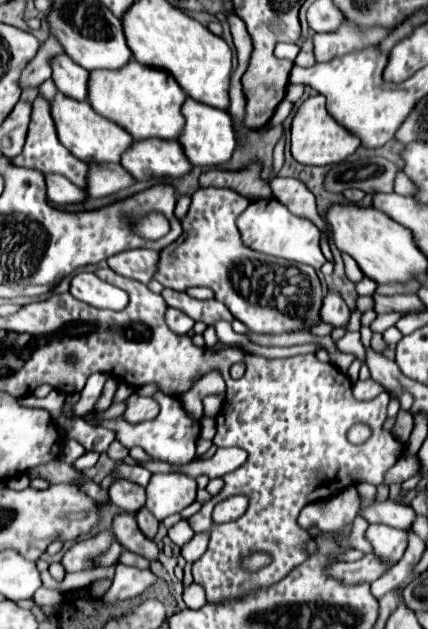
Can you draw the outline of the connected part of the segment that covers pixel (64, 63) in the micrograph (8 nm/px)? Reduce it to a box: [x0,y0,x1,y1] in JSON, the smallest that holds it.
[52,54,88,102]

